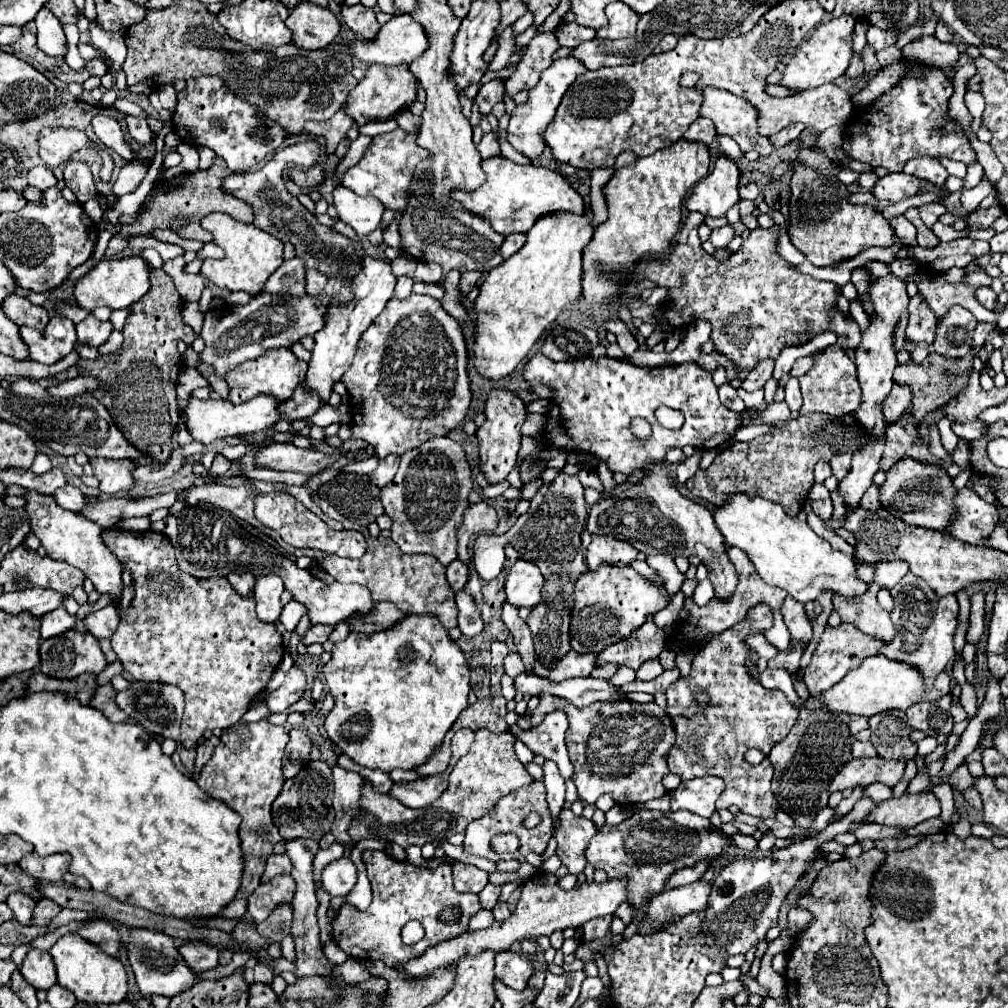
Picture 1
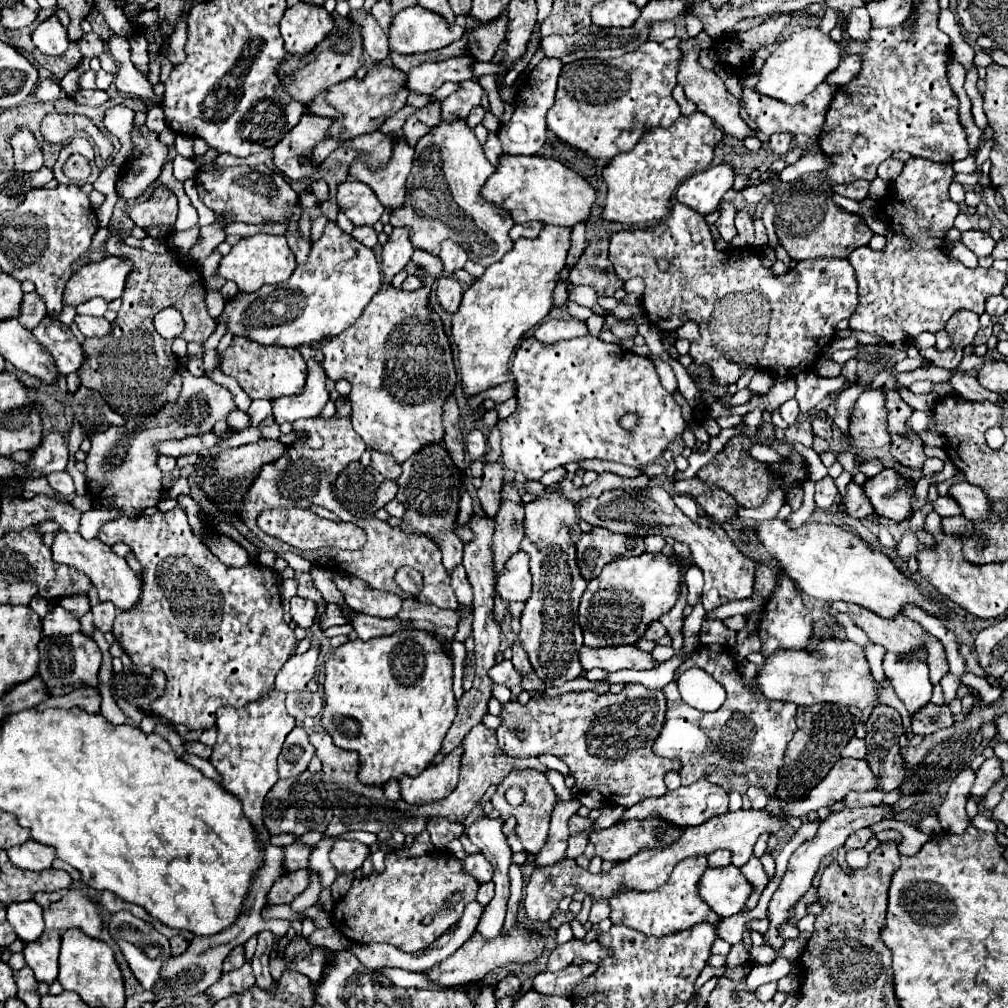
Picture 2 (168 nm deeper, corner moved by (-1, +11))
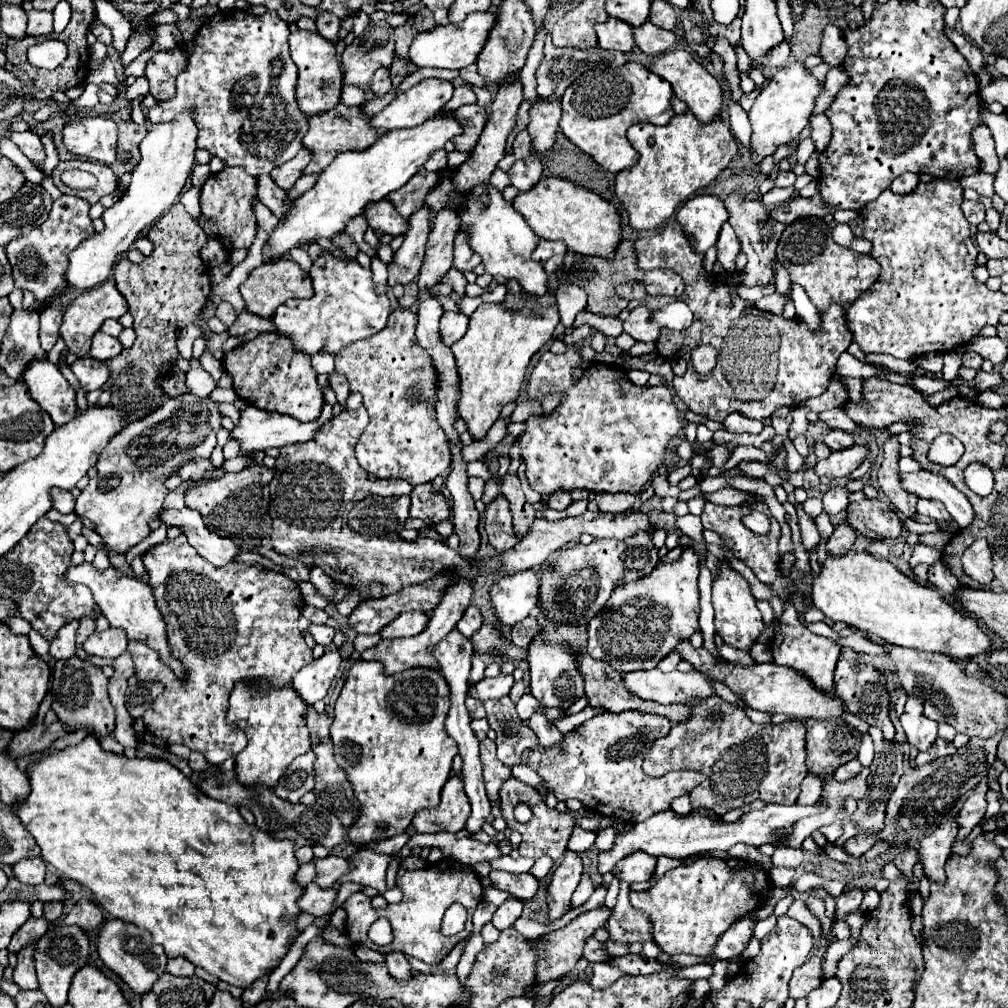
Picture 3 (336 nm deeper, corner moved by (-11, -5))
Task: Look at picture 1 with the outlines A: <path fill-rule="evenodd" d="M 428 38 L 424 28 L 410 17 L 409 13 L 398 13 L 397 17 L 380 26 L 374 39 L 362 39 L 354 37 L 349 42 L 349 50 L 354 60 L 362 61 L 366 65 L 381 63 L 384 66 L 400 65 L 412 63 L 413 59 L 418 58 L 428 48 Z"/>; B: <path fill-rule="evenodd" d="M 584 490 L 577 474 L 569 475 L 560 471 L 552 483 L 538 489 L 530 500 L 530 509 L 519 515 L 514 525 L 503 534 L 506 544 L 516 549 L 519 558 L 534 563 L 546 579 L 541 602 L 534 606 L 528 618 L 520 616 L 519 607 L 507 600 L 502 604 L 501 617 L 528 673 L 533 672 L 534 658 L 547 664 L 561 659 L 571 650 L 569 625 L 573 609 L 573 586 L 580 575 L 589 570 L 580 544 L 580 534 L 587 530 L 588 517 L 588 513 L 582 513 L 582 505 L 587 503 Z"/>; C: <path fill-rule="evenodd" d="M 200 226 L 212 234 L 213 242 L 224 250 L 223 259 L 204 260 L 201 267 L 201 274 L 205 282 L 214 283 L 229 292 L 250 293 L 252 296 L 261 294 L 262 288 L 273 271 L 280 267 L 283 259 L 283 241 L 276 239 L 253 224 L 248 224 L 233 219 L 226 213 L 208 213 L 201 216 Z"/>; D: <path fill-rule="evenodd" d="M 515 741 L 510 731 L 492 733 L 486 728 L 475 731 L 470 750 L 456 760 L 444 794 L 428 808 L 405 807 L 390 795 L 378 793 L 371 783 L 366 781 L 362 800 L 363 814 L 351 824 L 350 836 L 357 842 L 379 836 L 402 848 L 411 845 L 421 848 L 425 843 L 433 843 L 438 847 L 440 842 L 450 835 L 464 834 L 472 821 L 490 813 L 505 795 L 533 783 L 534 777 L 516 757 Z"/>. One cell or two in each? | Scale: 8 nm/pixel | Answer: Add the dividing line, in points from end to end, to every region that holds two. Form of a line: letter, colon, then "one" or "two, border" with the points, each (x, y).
A: one
B: two, border (525, 619), (525, 623), (531, 632), (532, 645), (536, 657)
C: one
D: one

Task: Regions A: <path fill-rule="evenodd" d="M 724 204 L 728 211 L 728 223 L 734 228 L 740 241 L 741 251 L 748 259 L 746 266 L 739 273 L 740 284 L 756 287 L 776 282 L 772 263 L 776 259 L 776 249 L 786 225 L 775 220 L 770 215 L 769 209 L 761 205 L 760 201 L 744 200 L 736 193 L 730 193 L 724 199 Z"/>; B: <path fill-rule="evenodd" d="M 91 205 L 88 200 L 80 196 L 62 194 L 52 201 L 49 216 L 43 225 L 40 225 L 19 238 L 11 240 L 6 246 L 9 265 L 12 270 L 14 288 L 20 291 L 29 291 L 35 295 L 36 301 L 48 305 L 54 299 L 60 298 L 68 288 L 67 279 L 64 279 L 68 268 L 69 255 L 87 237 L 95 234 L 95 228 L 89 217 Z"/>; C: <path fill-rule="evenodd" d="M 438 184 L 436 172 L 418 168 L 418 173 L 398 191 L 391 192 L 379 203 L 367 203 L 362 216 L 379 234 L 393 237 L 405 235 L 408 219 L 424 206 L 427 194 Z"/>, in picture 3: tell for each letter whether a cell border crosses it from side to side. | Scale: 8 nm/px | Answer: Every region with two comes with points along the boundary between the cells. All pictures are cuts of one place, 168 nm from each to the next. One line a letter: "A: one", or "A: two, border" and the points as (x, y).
A: one
B: one
C: two, border (385, 199), (396, 210), (407, 220)

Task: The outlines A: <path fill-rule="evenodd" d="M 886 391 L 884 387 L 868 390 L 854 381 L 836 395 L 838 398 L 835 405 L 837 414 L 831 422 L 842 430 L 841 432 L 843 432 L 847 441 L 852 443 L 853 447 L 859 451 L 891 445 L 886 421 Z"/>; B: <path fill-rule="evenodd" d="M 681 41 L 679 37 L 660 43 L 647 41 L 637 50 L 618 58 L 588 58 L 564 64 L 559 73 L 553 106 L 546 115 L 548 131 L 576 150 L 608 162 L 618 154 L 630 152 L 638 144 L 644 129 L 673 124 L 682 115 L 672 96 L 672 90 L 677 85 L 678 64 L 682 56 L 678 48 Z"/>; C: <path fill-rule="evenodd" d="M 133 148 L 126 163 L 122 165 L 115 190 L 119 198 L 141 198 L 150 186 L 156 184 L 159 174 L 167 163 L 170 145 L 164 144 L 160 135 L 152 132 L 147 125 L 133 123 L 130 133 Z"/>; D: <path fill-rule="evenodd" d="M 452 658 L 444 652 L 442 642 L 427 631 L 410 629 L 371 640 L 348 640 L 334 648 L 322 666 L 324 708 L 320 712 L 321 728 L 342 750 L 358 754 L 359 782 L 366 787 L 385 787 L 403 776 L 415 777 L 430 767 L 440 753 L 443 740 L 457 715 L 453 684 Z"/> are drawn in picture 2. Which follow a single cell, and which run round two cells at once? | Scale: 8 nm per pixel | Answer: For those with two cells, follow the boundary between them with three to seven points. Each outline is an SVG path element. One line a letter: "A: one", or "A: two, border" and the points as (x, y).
A: two, border (866, 389), (855, 400), (850, 410), (848, 438)
B: one
C: one
D: one

